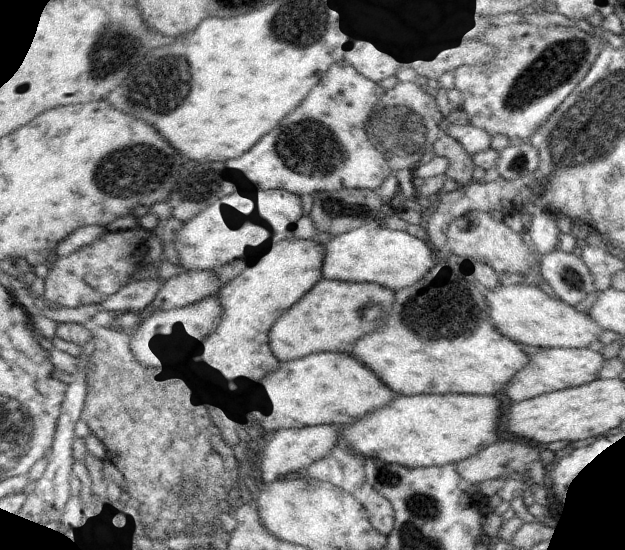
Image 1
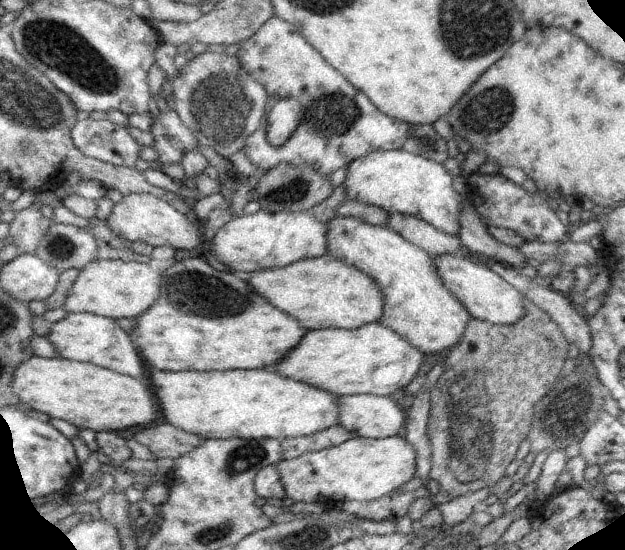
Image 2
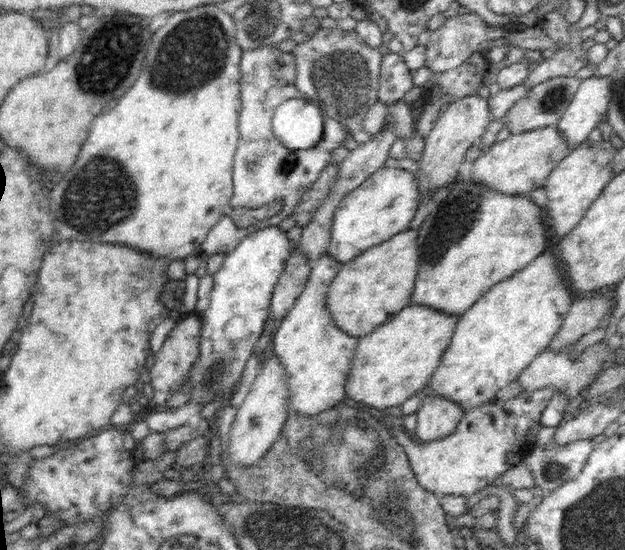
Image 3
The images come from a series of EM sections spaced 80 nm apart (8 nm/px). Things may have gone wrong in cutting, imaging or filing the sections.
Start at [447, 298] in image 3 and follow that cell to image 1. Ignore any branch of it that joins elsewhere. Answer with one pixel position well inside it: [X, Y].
[440, 338]

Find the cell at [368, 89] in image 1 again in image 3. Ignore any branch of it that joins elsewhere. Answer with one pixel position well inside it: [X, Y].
[263, 172]

